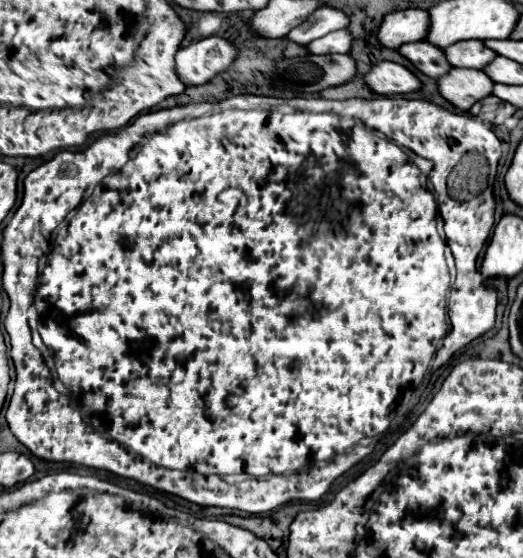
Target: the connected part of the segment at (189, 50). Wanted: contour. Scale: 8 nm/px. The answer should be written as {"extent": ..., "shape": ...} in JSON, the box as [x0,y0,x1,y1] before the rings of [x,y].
{"extent":[176,35,238,85],"shape":[[[218,35],[190,43],[176,53],[176,71],[186,85],[208,83],[238,57],[238,47]]]}

